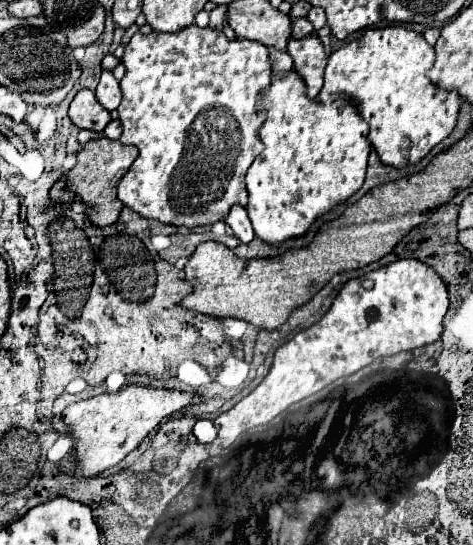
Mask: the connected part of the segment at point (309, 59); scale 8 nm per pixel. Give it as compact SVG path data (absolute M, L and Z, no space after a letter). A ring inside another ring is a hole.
M307 36L303 40L291 38L287 52L293 58L293 68L297 70L299 76L303 76L307 96L315 100L323 86L323 70L327 64L327 54L323 50L321 40L317 36Z

